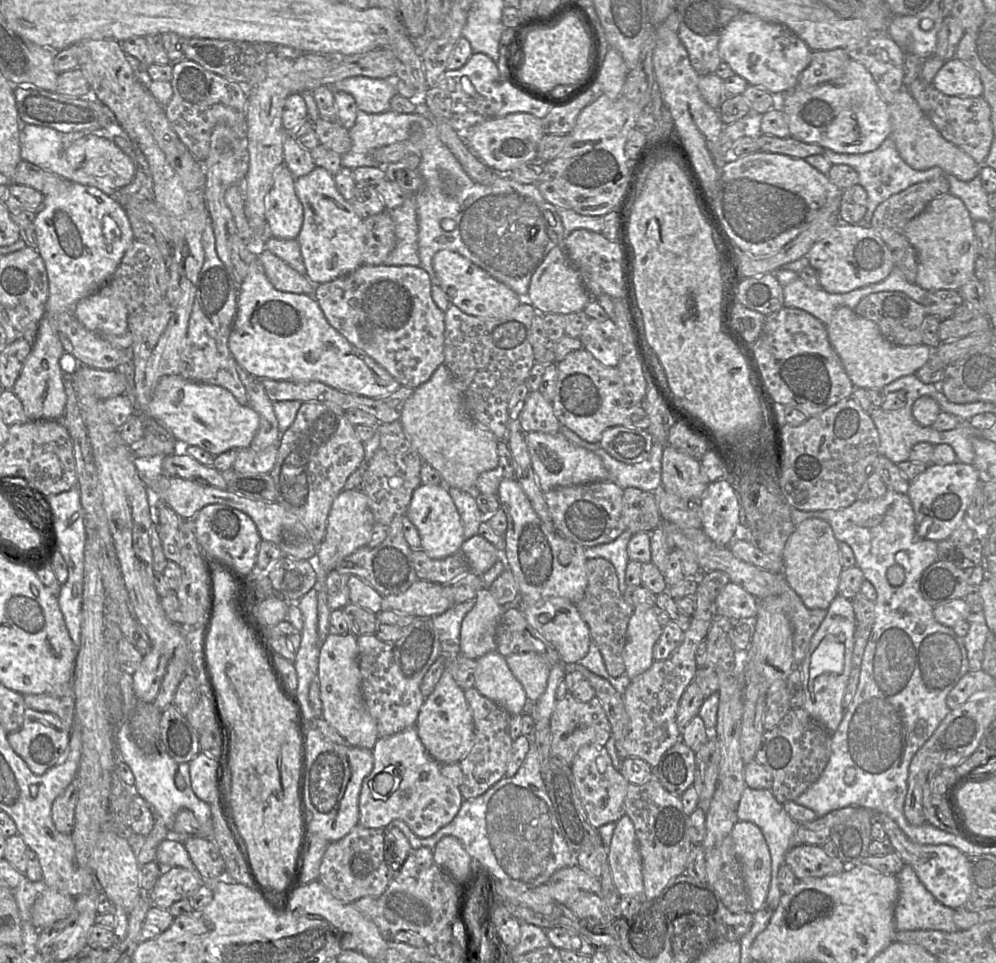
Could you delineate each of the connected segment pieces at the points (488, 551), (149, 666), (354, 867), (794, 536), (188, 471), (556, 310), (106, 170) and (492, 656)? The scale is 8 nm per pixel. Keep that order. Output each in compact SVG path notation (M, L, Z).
M478 534L465 539L460 553L465 557L469 570L479 575L487 572L503 558L503 552Z
M152 650L143 656L138 669L132 674L133 691L139 701L154 703L166 672L168 658Z
M357 826L344 838L329 845L320 864L318 880L335 898L344 903L381 895L393 880L391 846L386 849L385 840L384 829Z
M806 519L790 534L782 553L783 575L806 607L826 610L838 596L839 578L844 569L839 550L831 526L822 519Z
M185 451L164 456L162 466L164 473L169 476L187 480L203 480L210 486L227 490L226 481L220 471L213 466L200 463Z
M557 245L548 252L533 273L523 302L532 305L539 314L568 315L584 311L591 300L579 272L568 260L563 245Z
M84 136L70 144L64 153L74 170L110 180L115 188L128 185L136 172L131 158L105 138Z
M491 651L478 659L474 687L511 715L522 715L528 700L522 684L511 672L506 657Z

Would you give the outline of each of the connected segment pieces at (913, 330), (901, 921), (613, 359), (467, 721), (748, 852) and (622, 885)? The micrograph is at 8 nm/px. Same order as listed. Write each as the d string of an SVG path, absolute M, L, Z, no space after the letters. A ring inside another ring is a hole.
M884 291L864 297L854 308L854 311L876 323L881 334L890 343L898 346L922 344L921 328L927 313L922 304L911 299L901 291Z
M910 865L896 874L899 897L894 911L897 930L960 930L953 921L956 909L944 906L925 888Z
M610 318L605 321L589 319L579 340L583 349L607 367L617 368L622 356L619 329Z
M445 668L434 691L425 698L414 725L428 754L442 764L460 762L470 752L474 743L473 716L464 692Z
M737 821L730 837L740 862L749 899L749 910L756 912L765 905L771 884L771 855L767 842L756 824L745 821Z
M624 815L615 823L608 849L613 883L621 896L644 897L642 858L631 818Z

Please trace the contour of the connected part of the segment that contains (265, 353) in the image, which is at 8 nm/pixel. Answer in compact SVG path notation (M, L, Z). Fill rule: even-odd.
M259 258L257 261L255 261L255 263L252 263L249 266L248 273L242 279L242 282L239 286L237 297L237 311L232 331L229 336L228 346L238 366L259 379L282 380L293 382L320 382L338 391L364 396L368 398L384 397L396 392L401 387L401 385L387 372L387 370L380 366L364 351L356 348L351 343L349 343L349 341L343 335L341 335L335 328L333 328L329 324L323 311L321 310L318 302L313 297L313 295L296 294L276 290L267 278L267 276L265 275Z

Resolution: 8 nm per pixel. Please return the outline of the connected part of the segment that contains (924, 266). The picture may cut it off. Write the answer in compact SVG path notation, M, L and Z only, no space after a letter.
M948 193L933 199L921 214L906 224L905 233L917 252L915 284L919 287L926 291L957 291L975 277L979 244L974 231L974 219L960 198Z

